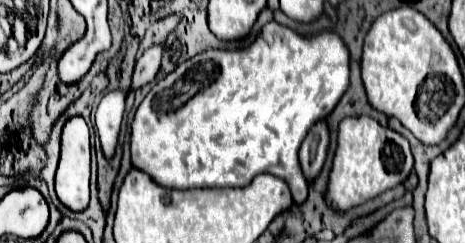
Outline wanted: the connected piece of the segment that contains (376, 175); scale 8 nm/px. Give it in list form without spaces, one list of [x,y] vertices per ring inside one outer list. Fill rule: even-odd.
[[[346,117],[342,119],[338,131],[338,149],[334,155],[326,201],[336,211],[352,209],[404,183],[412,167],[414,159],[410,145],[402,135],[388,127],[382,127],[372,117]]]

